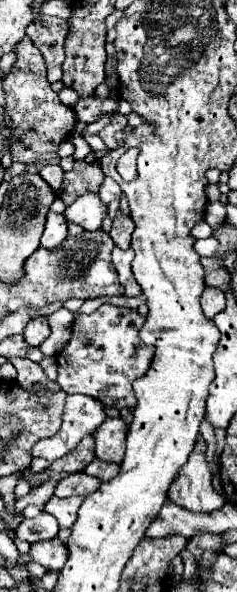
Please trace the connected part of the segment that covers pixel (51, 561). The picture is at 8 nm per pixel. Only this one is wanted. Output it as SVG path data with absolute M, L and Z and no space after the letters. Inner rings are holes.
M52 538L52 540L42 540L32 544L30 556L34 562L42 564L48 572L58 572L68 558L68 550L58 538Z

